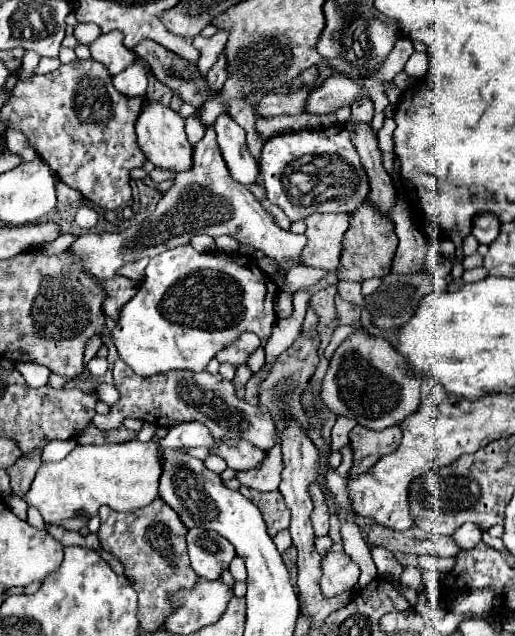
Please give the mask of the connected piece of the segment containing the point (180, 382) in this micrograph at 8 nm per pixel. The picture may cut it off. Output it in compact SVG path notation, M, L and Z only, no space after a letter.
M121 359L113 363L113 379L117 391L121 391L121 399L111 407L109 415L93 417L93 425L101 431L117 429L123 425L123 419L135 417L145 423L153 423L155 427L175 427L187 421L203 421L215 439L247 439L259 449L273 447L273 421L269 413L259 407L247 405L243 399L235 395L233 383L223 379L219 373L213 375L209 371L167 371L151 377L141 377L133 373Z

